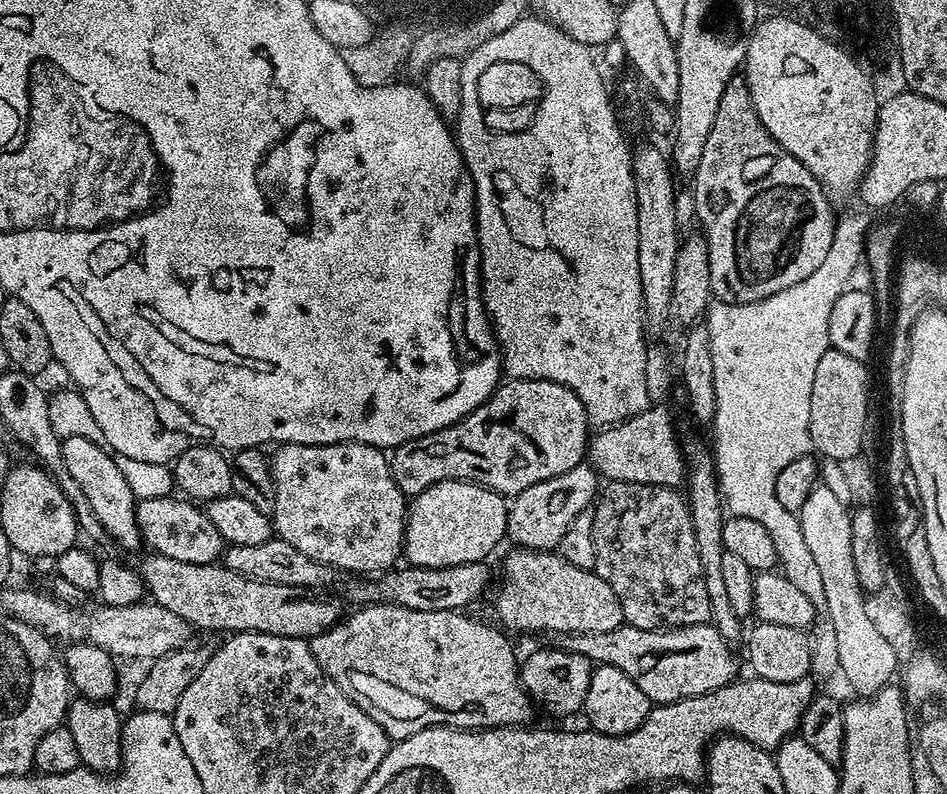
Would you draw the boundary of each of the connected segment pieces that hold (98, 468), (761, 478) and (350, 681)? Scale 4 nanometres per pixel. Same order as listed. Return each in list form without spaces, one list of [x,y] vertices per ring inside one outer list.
[[[66,437],[62,441],[62,457],[66,462],[66,470],[69,471],[70,481],[80,487],[89,510],[96,515],[96,520],[104,527],[105,534],[120,548],[141,546],[142,539],[136,521],[138,499],[126,484],[121,471],[115,466],[113,453],[84,437]]]
[[[841,215],[836,226],[836,237],[830,246],[830,254],[826,254],[826,262],[822,262],[822,266],[818,266],[818,270],[814,270],[814,274],[810,274],[810,278],[806,278],[786,290],[770,294],[767,298],[758,302],[750,302],[749,304],[712,302],[708,305],[706,313],[706,323],[710,330],[710,342],[712,343],[712,353],[714,354],[714,398],[716,399],[716,413],[712,416],[710,427],[712,427],[712,436],[716,439],[716,450],[714,449],[715,474],[718,477],[719,493],[722,497],[723,507],[731,515],[754,518],[754,522],[762,522],[762,526],[766,526],[766,530],[770,530],[770,534],[774,538],[774,546],[776,547],[779,563],[782,565],[783,575],[788,576],[790,582],[794,582],[794,586],[798,586],[798,590],[802,590],[802,594],[806,594],[806,598],[810,598],[810,602],[814,602],[818,606],[823,605],[824,602],[822,574],[818,574],[818,566],[812,560],[810,549],[806,546],[806,538],[802,538],[799,515],[795,512],[788,512],[782,506],[782,502],[778,502],[776,483],[778,482],[778,474],[782,474],[782,470],[786,470],[786,466],[790,466],[790,462],[794,462],[794,458],[809,455],[812,442],[808,433],[808,427],[810,426],[810,390],[814,386],[814,370],[818,370],[818,361],[822,359],[822,354],[830,346],[828,342],[830,306],[834,306],[834,302],[838,302],[840,295],[848,291],[847,279],[850,278],[854,268],[862,260],[864,255],[864,233],[869,231],[871,225],[871,218],[869,219],[866,216]]]
[[[370,604],[360,606],[355,609],[356,613],[345,615],[339,624],[335,624],[330,630],[322,634],[311,637],[310,647],[318,666],[328,677],[336,683],[349,700],[353,700],[359,708],[374,720],[388,736],[389,741],[395,742],[404,740],[407,736],[413,736],[416,732],[421,732],[424,728],[467,728],[469,730],[479,730],[481,728],[510,728],[513,726],[523,725],[532,716],[534,705],[532,699],[528,697],[528,692],[520,684],[520,664],[516,652],[512,649],[512,644],[499,632],[499,627],[491,628],[488,624],[483,624],[480,620],[471,620],[470,617],[464,616],[463,611],[457,610],[447,612],[446,610],[410,610],[397,604]]]

